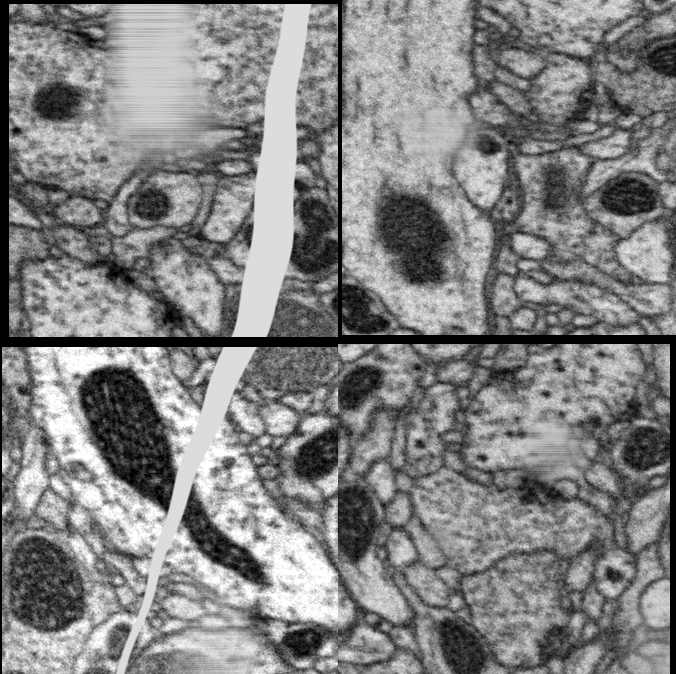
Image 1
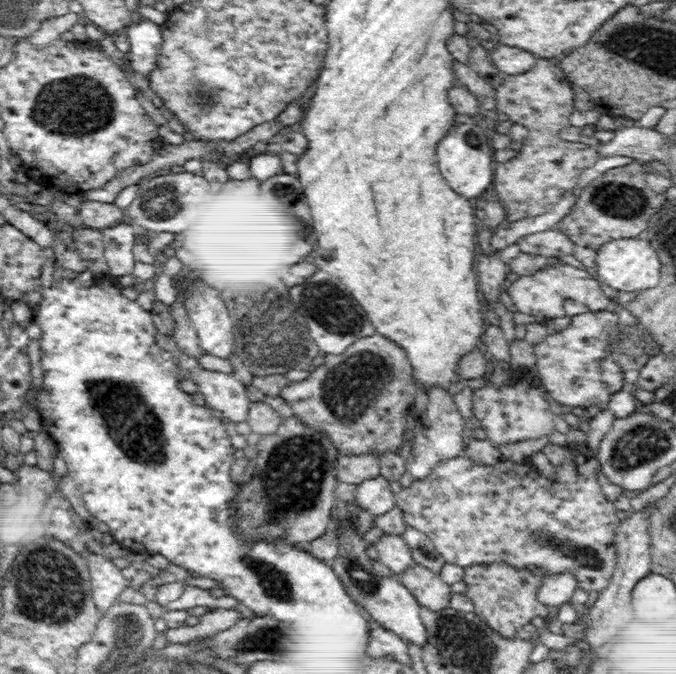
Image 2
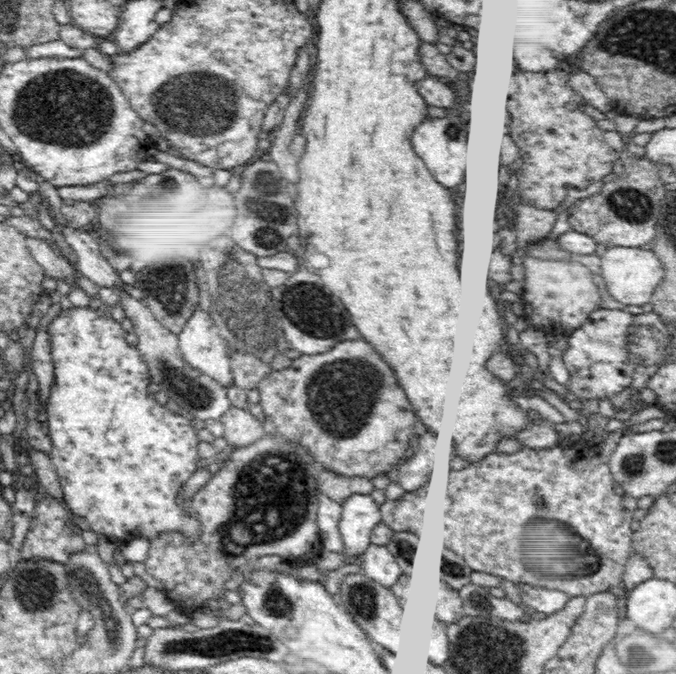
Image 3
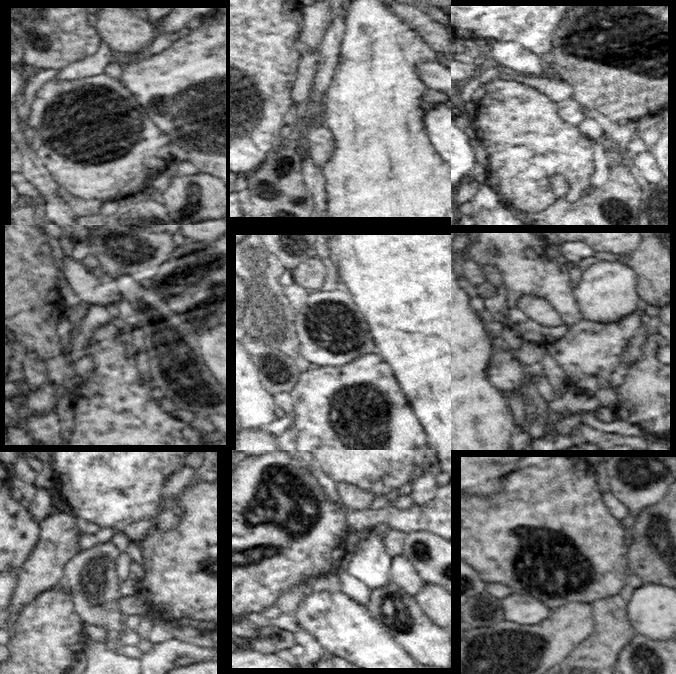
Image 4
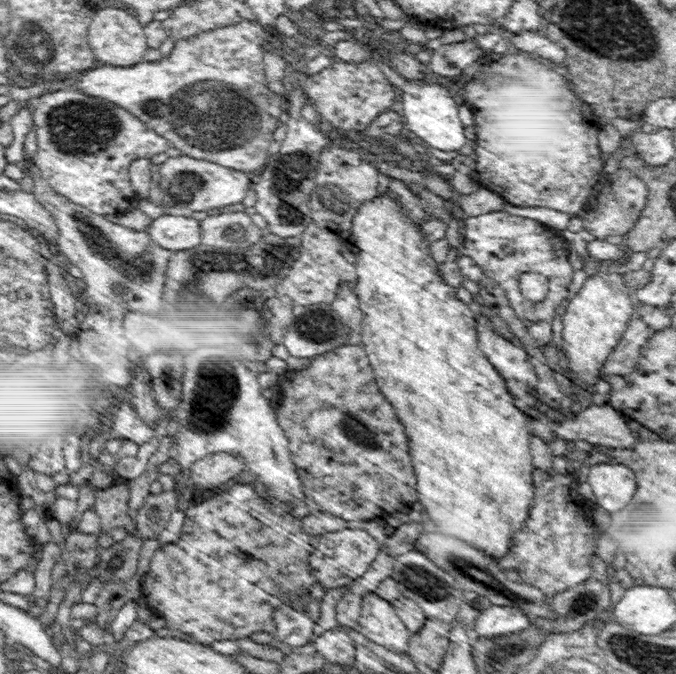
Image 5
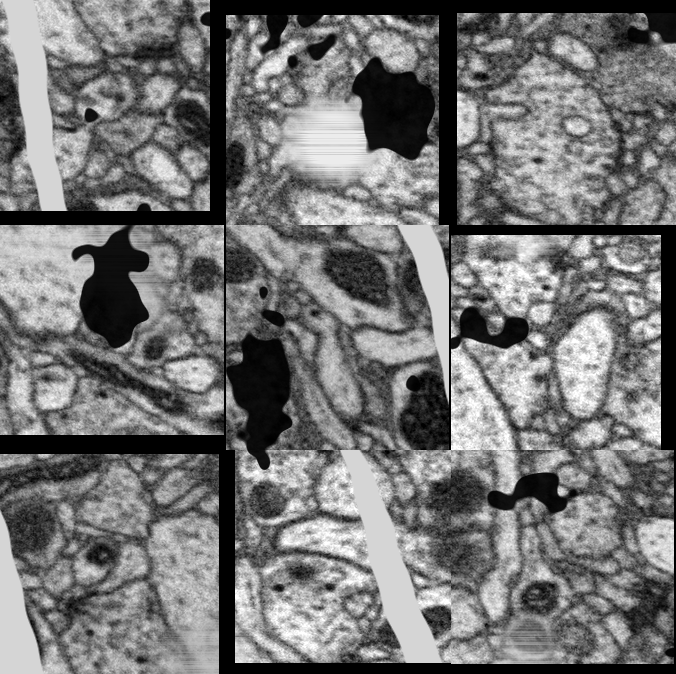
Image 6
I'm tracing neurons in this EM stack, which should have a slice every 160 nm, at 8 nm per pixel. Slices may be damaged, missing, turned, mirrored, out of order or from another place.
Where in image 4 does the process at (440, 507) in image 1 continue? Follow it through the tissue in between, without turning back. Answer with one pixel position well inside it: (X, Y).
(547, 535)

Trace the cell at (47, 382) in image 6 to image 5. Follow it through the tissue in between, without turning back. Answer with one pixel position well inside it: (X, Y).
(498, 621)

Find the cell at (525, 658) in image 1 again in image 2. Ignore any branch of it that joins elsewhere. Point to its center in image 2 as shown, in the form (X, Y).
(505, 597)

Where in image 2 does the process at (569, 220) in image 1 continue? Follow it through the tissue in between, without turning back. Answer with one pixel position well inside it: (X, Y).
(547, 167)

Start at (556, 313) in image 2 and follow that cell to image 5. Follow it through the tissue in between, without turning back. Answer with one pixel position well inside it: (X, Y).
(505, 246)

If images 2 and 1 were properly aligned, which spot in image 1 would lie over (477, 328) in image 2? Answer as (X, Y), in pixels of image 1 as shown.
(493, 329)

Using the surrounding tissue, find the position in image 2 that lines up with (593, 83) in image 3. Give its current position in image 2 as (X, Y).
(580, 81)

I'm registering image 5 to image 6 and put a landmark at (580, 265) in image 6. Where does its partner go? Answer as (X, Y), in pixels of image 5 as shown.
(577, 260)

